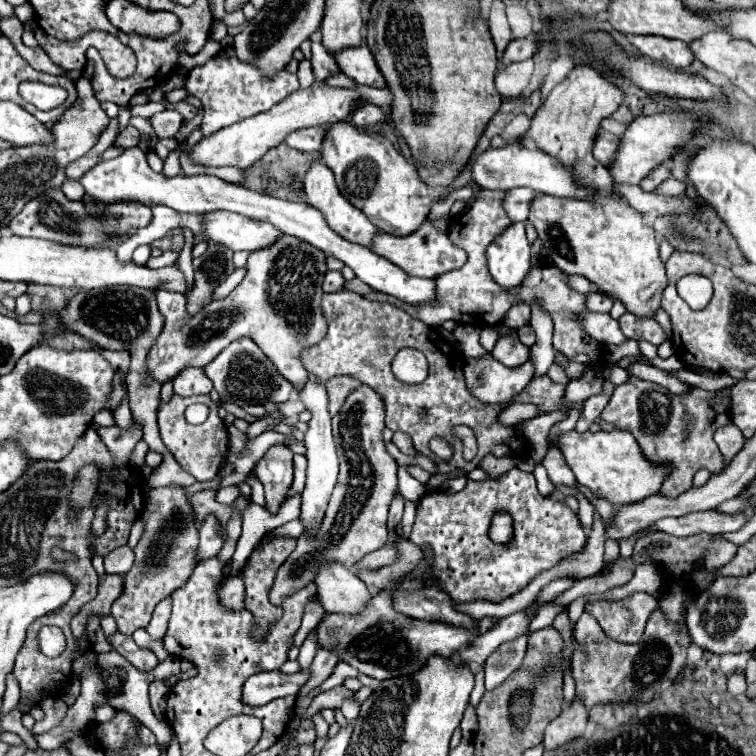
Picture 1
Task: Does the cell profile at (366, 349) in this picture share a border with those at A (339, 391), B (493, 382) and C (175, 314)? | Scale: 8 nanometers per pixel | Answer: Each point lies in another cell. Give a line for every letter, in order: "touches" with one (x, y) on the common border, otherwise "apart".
A: touches (346, 375)
B: touches (474, 395)
C: touches (321, 340)

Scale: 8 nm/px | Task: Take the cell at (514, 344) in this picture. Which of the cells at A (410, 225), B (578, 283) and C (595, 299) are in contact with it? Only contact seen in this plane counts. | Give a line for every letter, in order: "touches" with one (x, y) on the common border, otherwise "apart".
A: apart
B: apart
C: apart

